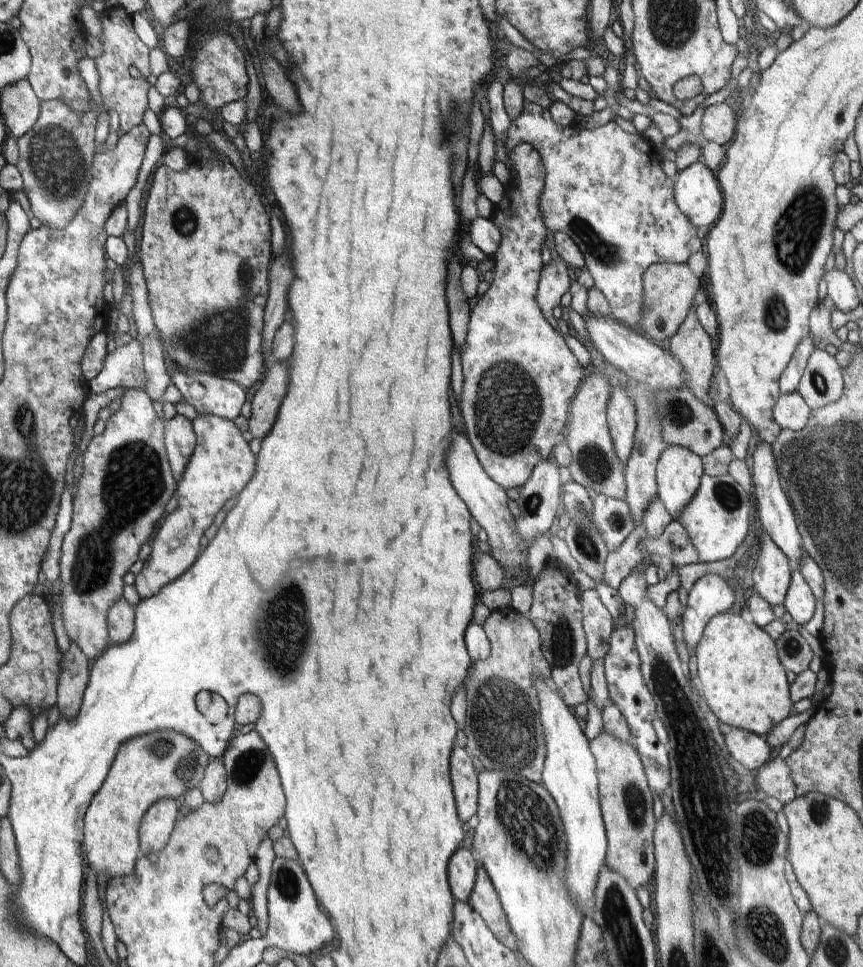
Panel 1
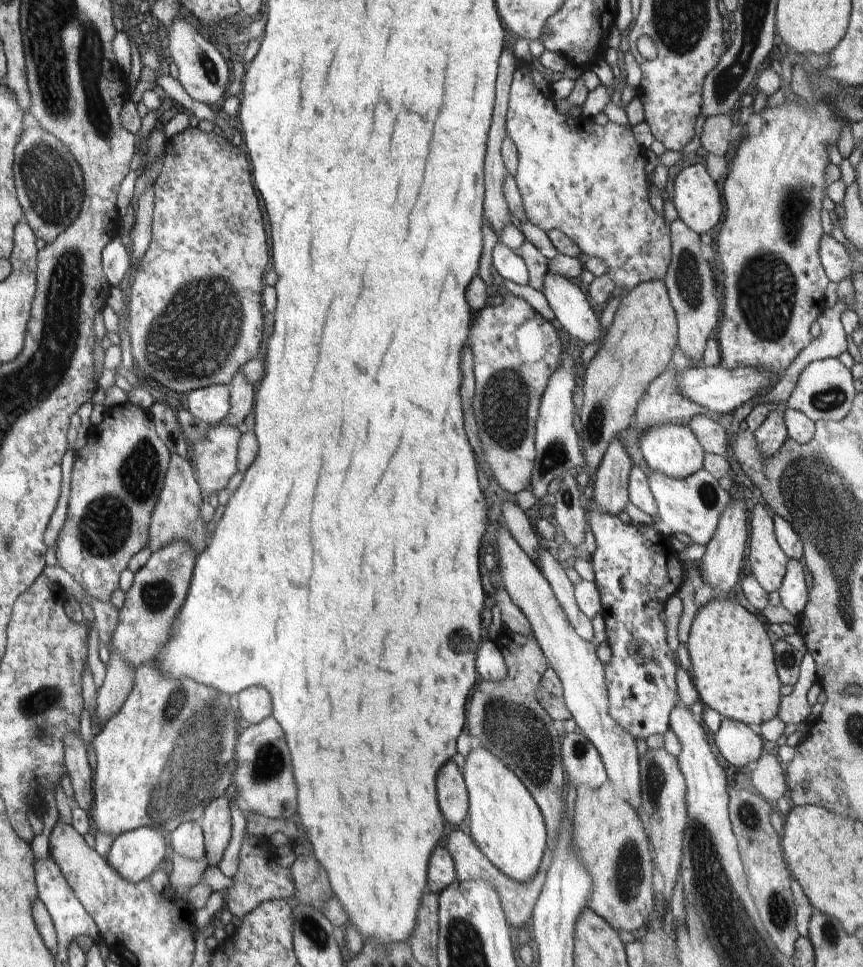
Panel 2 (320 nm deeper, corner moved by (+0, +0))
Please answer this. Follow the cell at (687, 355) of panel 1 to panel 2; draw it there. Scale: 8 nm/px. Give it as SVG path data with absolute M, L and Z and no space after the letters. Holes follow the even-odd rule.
M680 218L672 222L670 225L672 260L668 264L668 272L663 280L672 308L676 312L677 346L695 365L701 364L706 340L710 338L714 328L717 328L720 314L716 280L710 264L702 258L701 238L702 236L690 230Z

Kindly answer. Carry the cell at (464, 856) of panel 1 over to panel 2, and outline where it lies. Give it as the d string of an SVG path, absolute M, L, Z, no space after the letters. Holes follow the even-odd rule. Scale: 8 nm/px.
M442 846L434 848L432 856L428 860L428 876L426 878L428 878L428 892L436 894L442 893L457 879L454 860L446 848Z

